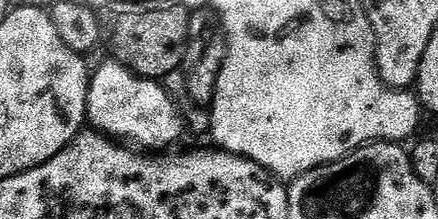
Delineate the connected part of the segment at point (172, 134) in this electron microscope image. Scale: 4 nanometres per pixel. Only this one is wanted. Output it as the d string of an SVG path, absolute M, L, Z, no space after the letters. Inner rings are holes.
M107 59L107 64L102 64L93 69L90 77L90 89L88 90L88 102L86 114L89 123L103 136L111 137L119 142L125 142L138 150L170 150L174 143L184 132L183 115L178 114L175 99L166 91L159 81L145 80L142 76L136 76L132 70L128 70L117 60Z

